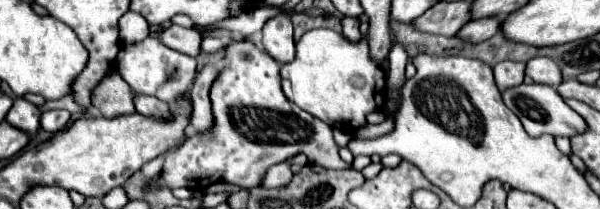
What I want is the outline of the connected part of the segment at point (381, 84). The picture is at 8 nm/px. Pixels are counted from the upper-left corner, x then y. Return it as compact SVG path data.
M310 29L296 43L294 61L282 65L280 73L292 83L294 103L302 111L348 133L364 127L366 115L384 109L386 103L386 73L372 61L368 37L354 43L332 29Z

